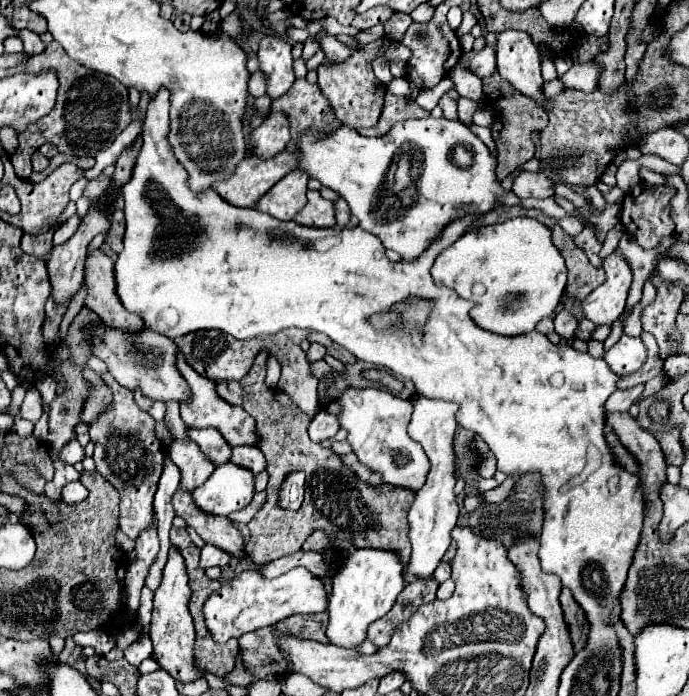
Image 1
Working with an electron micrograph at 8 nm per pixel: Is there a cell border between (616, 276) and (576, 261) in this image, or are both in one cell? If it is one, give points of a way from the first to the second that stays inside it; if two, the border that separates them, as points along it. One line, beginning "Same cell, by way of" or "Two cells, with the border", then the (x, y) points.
Two cells, with the border (581, 301), (584, 301), (585, 297), (593, 289), (596, 289), (606, 281), (606, 275), (602, 268)

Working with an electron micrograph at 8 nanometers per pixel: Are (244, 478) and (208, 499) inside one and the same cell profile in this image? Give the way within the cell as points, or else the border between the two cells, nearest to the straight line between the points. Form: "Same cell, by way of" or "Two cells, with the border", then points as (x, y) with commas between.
Same cell, by way of (222, 484)

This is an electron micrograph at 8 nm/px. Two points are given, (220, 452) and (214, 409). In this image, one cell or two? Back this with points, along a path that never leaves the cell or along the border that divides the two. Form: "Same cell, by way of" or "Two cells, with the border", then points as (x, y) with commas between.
Two cells, with the border (188, 428), (204, 429), (214, 427), (217, 431), (221, 432), (225, 441), (232, 448)

